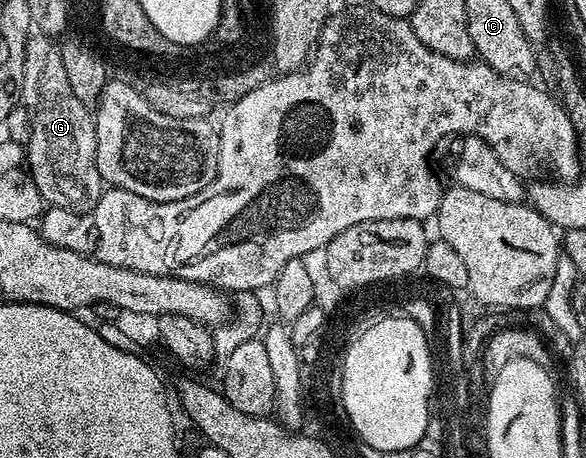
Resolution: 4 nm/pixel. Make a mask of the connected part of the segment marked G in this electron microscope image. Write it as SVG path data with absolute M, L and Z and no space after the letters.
M30 36L19 72L23 76L20 105L31 120L27 167L41 199L76 214L85 214L103 193L97 167L97 124L90 107L71 92L58 43L49 36Z

